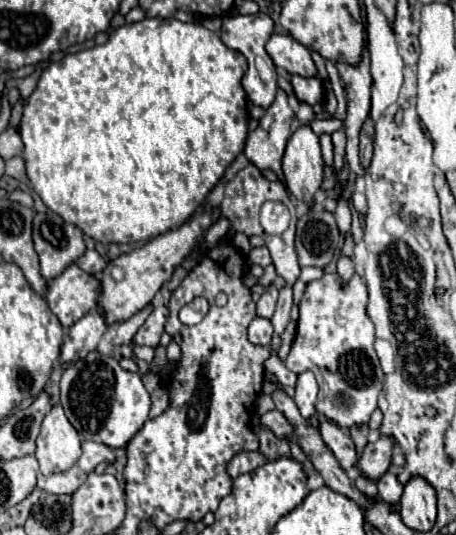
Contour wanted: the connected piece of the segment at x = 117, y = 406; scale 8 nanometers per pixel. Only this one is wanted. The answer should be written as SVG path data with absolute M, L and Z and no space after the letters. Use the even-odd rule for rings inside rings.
M93 351L65 369L61 377L61 405L83 439L111 449L125 449L147 421L151 399L137 373L123 371L113 357Z

